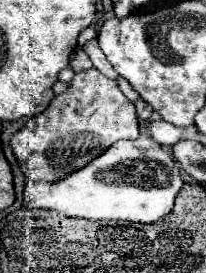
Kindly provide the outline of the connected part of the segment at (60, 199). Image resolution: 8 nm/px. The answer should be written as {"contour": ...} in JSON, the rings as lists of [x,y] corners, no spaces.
{"contour":[[[140,128],[140,138],[134,142],[116,142],[100,158],[92,160],[82,170],[66,176],[56,184],[26,182],[26,208],[52,208],[72,218],[88,220],[128,220],[156,222],[162,220],[174,206],[174,198],[184,186],[180,168],[166,146],[156,144]]]}

